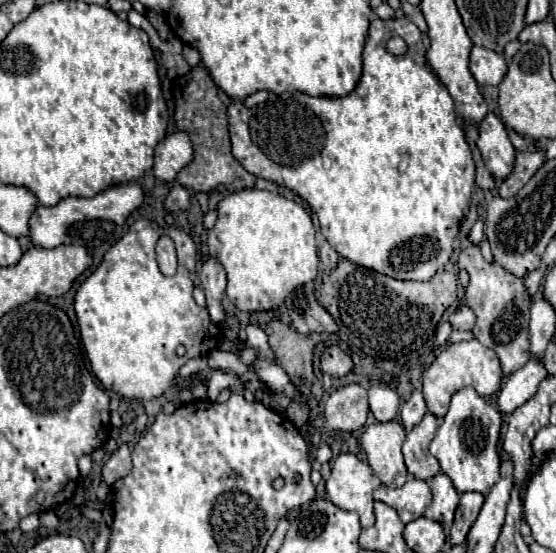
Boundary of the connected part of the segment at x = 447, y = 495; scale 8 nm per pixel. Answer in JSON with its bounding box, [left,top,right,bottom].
[426,473,458,533]

